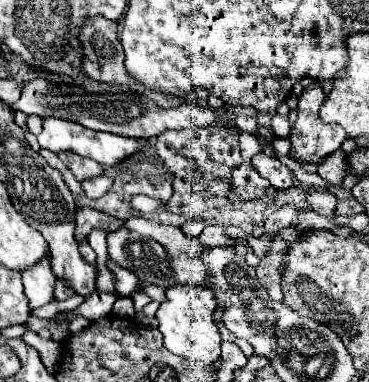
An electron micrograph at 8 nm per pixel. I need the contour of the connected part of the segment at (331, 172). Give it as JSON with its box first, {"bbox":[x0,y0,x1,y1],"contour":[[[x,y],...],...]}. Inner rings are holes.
{"bbox":[318,149,348,183],"contour":[[[338,149],[334,155],[330,155],[326,161],[318,165],[318,175],[328,183],[342,183],[346,173],[348,173],[348,159],[342,149]]]}

